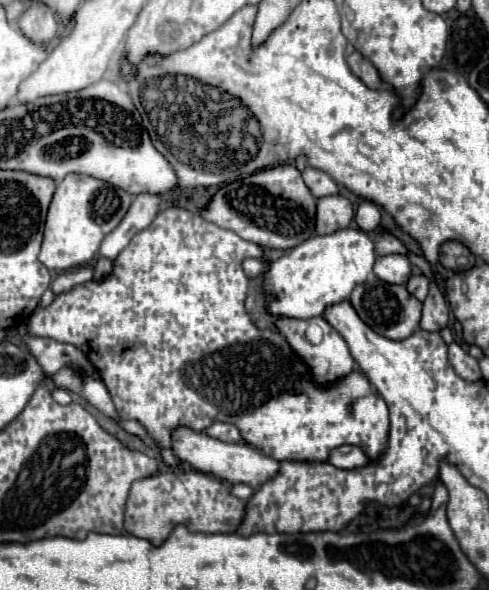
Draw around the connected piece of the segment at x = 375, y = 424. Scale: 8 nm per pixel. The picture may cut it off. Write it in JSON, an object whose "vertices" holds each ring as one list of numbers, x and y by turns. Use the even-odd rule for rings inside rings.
{"vertices":[[169,206,165,210,161,210,157,214,157,218,153,220,153,224,145,230,141,230,139,234,133,236,133,240,129,242,129,246,115,258,113,262,113,272,103,278,103,280,89,280,85,284,77,284,73,286,69,292,57,294,55,300,47,306,47,308,37,308,29,320,31,326,31,334,33,336,49,336,57,342,67,342,77,346,93,364,93,368,99,370,101,380,105,382,105,372,107,372,107,390,117,406,117,412,123,420,139,420,147,432,155,438,157,446,161,448,169,448,171,446,171,430,177,426,189,426,193,430,205,430,209,428,213,422,229,422,235,424,241,430,241,436,247,444,251,444,253,448,261,450,265,456,271,456,279,462,283,460,297,460,297,462,325,462,329,456,329,450,343,446,343,444,355,444,361,446,369,458,381,458,385,446,387,446,387,432,389,432,389,412,387,412,387,404,383,402,383,398,379,398,373,390,369,380,359,374,359,372,351,372,349,376,333,382,331,386,317,386,311,378,309,368,301,362,301,358,289,348,287,340,275,332,275,330,259,330,251,318,245,312,245,298,247,298,247,290,249,290,249,280,241,268,241,262,245,258,259,258,263,256,265,248,239,238,237,234,233,234,231,230,219,228,207,220,203,220,199,214,193,214,181,206]]}

